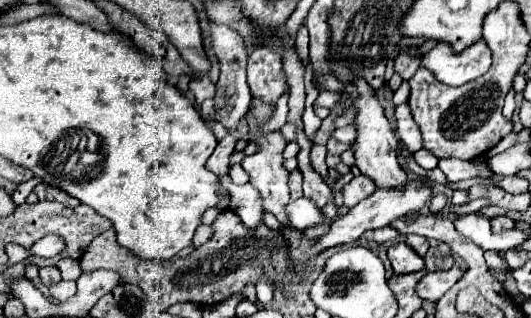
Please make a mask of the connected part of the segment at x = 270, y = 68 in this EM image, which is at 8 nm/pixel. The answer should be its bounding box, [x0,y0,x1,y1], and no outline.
[248,49,288,103]

